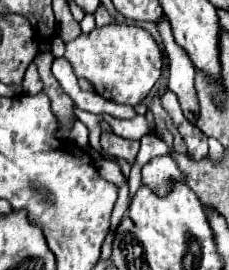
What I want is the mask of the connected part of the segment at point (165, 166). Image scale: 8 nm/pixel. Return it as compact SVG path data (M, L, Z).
M168 158L151 160L142 168L141 175L142 183L147 185L156 196L166 196L174 182L186 183L184 174Z

